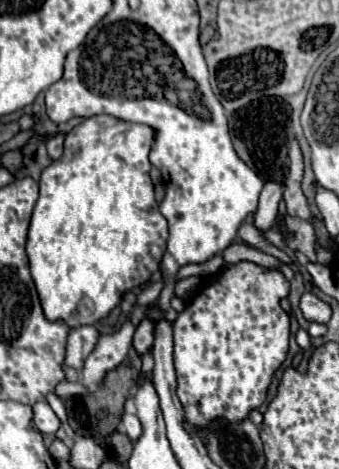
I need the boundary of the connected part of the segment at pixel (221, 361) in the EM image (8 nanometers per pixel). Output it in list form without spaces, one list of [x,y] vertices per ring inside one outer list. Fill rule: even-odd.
[[[237,263],[219,273],[215,283],[203,285],[185,311],[179,313],[173,323],[175,337],[175,371],[177,371],[177,395],[183,403],[187,421],[199,429],[213,417],[225,417],[227,421],[243,421],[251,409],[257,409],[265,401],[267,385],[275,369],[283,363],[289,343],[289,315],[281,309],[279,301],[287,297],[289,281],[275,269],[263,269],[253,263]]]

